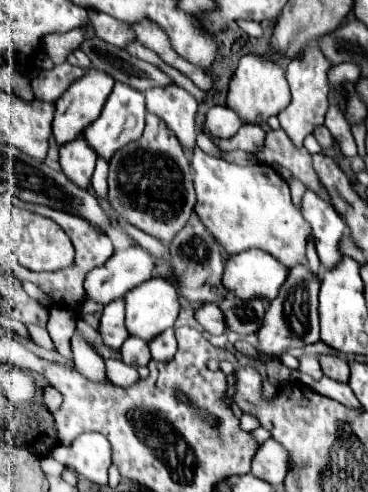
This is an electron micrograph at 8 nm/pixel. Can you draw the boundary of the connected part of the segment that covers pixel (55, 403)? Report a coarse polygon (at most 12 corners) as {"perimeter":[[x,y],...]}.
{"perimeter":[[43,387],[45,407],[51,413],[61,405],[61,393],[57,389]]}

